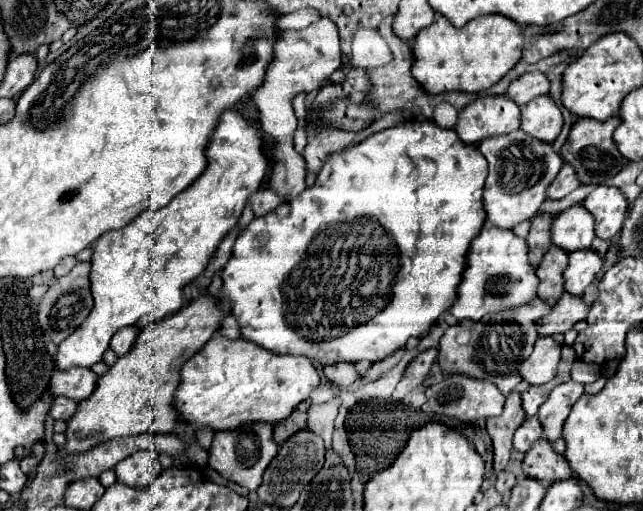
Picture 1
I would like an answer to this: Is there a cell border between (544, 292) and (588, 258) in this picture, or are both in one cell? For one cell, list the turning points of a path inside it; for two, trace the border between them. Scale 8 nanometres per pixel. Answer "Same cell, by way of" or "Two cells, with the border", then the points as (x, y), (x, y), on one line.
Two cells, with the border (565, 292), (564, 271), (567, 269), (569, 263), (569, 253)

